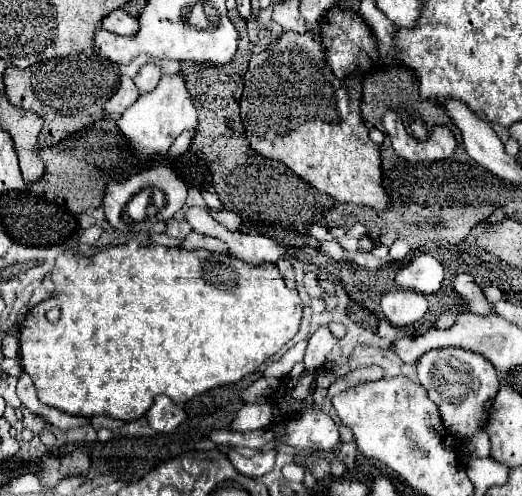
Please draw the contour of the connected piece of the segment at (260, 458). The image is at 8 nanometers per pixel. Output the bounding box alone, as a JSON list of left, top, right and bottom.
[228,448,276,478]

